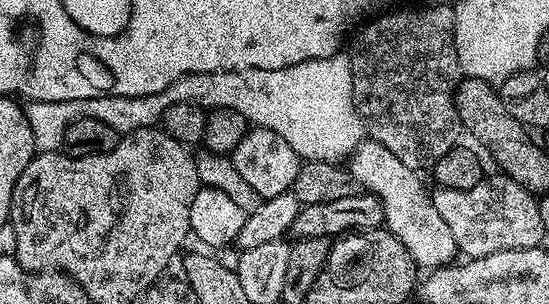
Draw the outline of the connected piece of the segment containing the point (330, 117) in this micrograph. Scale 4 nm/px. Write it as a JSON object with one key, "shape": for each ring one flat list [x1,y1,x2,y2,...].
{"shape":[[339,53,323,59,309,59,284,69,252,69,192,73,175,79,168,89,148,97,101,95,76,101,27,102,24,110,32,125,35,152,56,151,64,141,64,129,80,117,96,117,112,125,119,136,141,127,153,127,172,103,191,103,203,109,236,109,247,124,280,133,303,161,342,161,364,140,362,118,354,107,352,69,349,58]]}

